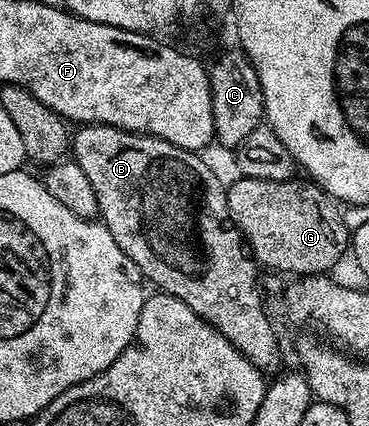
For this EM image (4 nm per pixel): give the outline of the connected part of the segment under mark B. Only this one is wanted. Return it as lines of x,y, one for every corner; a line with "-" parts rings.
82,124
72,134
72,161
84,170
92,184
98,205
97,217
112,232
112,240
120,244
120,252
136,264
143,279
155,282
157,289
171,294
214,326
258,370
269,372
282,366
278,338
268,315
262,311
258,295
260,267
254,261
246,240
230,218
226,186
210,171
208,163
195,151
176,148
168,140
115,126

